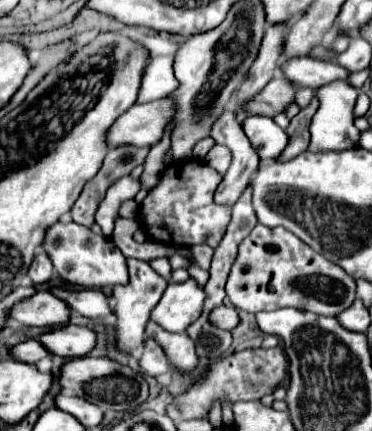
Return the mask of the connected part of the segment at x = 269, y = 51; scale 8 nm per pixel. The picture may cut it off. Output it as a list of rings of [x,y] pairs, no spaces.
[[[268,26],[262,46],[260,46],[260,54],[256,58],[256,62],[252,64],[248,78],[242,82],[242,86],[238,88],[238,108],[236,108],[236,120],[242,124],[244,118],[248,118],[248,112],[244,110],[244,104],[248,100],[252,100],[274,76],[278,62],[282,58],[282,36],[284,34],[284,26]]]

